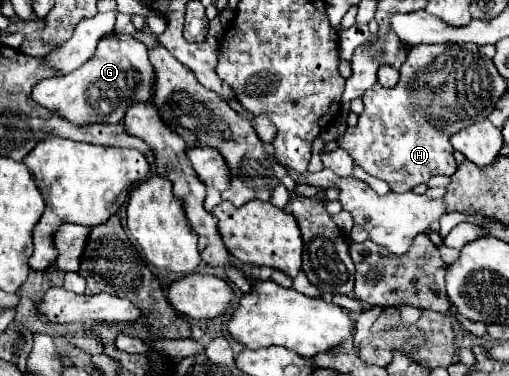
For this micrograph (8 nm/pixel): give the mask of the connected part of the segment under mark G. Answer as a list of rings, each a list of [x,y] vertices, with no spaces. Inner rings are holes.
[[[110,34],[98,42],[96,54],[78,70],[40,80],[32,98],[74,124],[120,122],[130,102],[148,102],[156,84],[156,72],[146,56],[146,46],[128,34]]]

